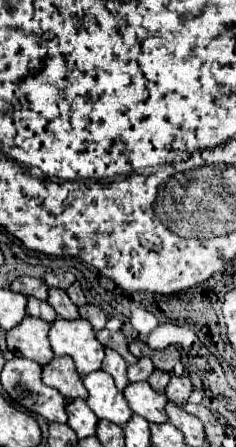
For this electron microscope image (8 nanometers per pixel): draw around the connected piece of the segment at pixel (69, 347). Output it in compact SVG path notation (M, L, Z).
M62 320L50 326L50 344L56 356L70 356L76 362L80 376L100 370L104 360L104 346L98 344L88 320Z

